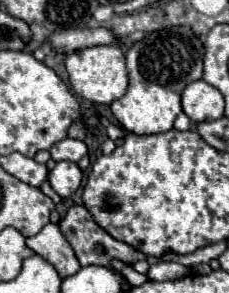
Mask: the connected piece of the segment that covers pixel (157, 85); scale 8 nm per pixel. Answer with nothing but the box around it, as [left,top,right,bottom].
[111,26,203,134]

